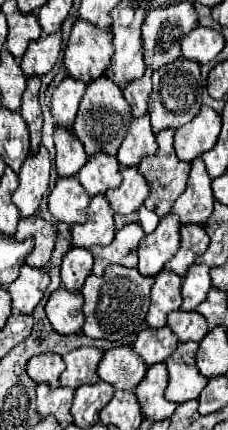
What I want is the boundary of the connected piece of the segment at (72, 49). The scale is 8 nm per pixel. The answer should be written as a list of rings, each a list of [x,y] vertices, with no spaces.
[[[81,18],[75,20],[63,62],[69,76],[77,80],[91,82],[103,76],[111,64],[111,30],[99,30]]]

